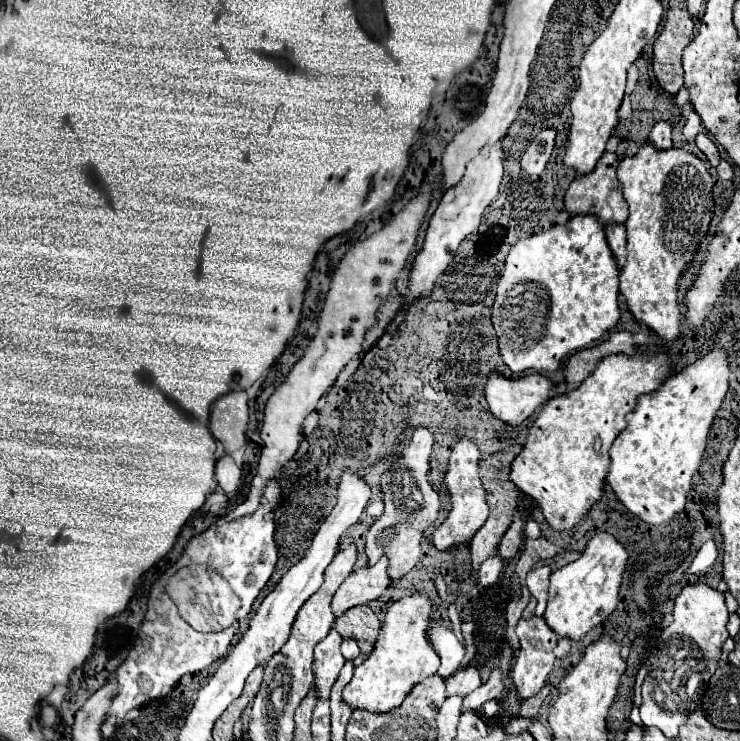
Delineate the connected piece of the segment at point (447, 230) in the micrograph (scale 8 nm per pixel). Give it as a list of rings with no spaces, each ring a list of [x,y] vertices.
[[[506,137],[498,139],[492,145],[484,145],[480,155],[466,165],[464,177],[454,187],[450,187],[446,191],[446,195],[442,197],[434,217],[430,219],[426,239],[424,239],[424,247],[418,253],[418,257],[414,259],[406,301],[418,299],[418,297],[424,297],[424,295],[430,293],[436,277],[442,271],[446,271],[446,267],[452,263],[460,241],[466,235],[470,235],[472,231],[478,229],[484,209],[498,197],[498,187],[500,187],[500,181],[502,181],[502,163],[504,163],[504,157],[506,157],[504,155],[504,139]]]

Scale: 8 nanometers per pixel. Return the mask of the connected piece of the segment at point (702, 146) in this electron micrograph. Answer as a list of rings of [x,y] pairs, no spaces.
[[[700,133],[700,135],[696,135],[696,145],[698,145],[698,149],[708,157],[710,165],[712,165],[712,167],[718,167],[718,163],[720,163],[720,153],[718,153],[718,147],[714,145],[712,137],[706,135],[706,133]]]

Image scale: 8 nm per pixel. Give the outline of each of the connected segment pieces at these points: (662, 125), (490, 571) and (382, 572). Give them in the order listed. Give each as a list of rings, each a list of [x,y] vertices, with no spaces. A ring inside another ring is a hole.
[[[658,121],[658,123],[652,127],[648,141],[654,143],[658,149],[670,149],[670,147],[672,147],[670,129],[672,129],[670,123],[666,123],[666,121]]]
[[[492,555],[492,557],[488,557],[480,567],[478,567],[478,571],[476,571],[476,575],[478,575],[478,583],[482,585],[482,587],[490,587],[490,585],[494,585],[496,581],[498,581],[498,577],[504,571],[504,561],[498,555]]]
[[[382,557],[376,565],[364,565],[354,569],[344,579],[344,583],[340,585],[340,589],[332,599],[334,615],[338,617],[356,605],[368,605],[370,601],[378,599],[388,585],[390,585],[390,577],[388,577],[386,557]]]

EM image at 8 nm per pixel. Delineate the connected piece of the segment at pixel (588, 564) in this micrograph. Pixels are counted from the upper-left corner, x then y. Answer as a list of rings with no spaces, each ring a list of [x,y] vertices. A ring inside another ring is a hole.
[[[596,531],[596,535],[586,543],[580,559],[556,569],[550,575],[550,599],[544,611],[548,627],[556,631],[556,635],[580,639],[592,627],[600,625],[618,605],[618,591],[626,565],[628,551],[624,545],[614,535]]]

